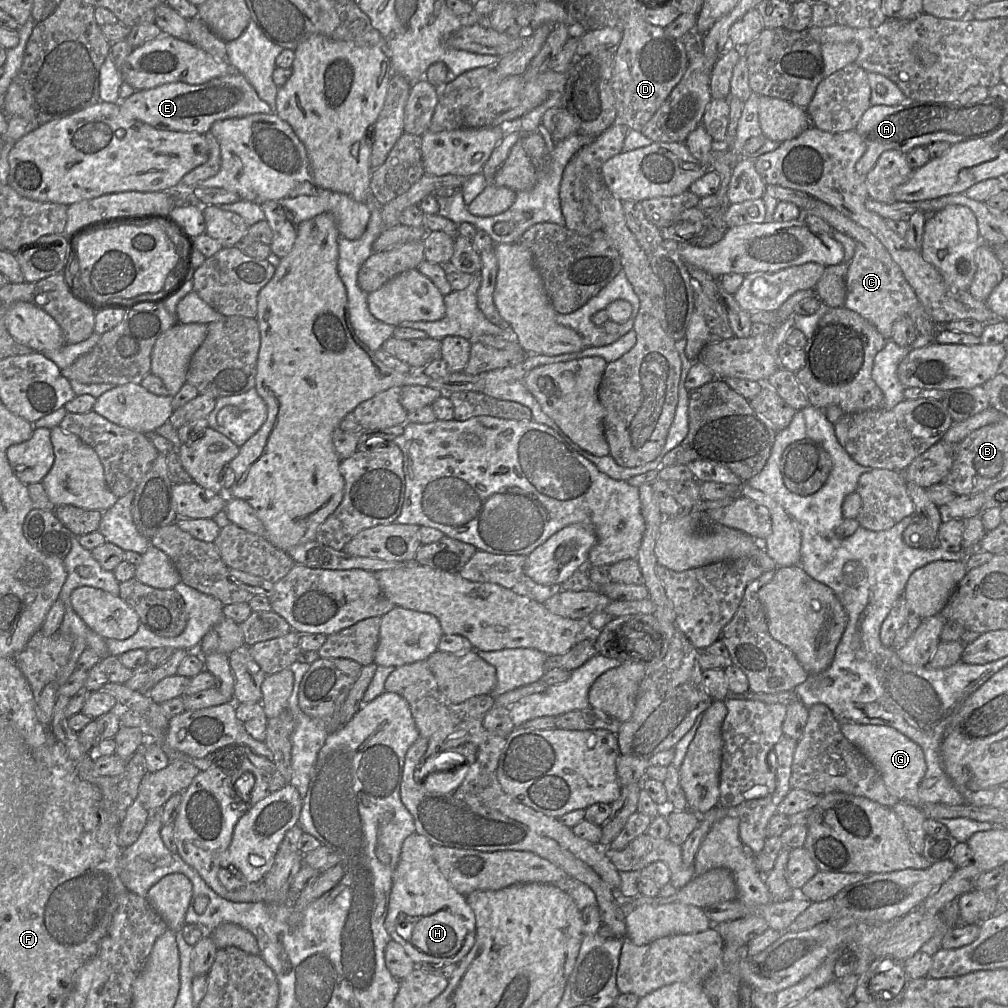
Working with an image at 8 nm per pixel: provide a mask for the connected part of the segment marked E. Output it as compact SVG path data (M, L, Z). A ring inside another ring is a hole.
M231 71L203 84L172 82L135 91L124 100L119 98L117 103L124 117L141 121L156 129L200 134L208 132L212 124L218 120L256 113L275 114L270 106L260 99L246 78L237 71Z

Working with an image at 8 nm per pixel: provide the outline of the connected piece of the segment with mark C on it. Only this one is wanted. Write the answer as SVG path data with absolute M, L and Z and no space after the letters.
M816 198L811 199L803 209L823 218L834 230L850 236L855 241L855 253L848 263L846 274L846 297L843 304L845 308L860 314L869 321L886 340L890 340L894 322L904 316L909 316L914 321L918 335L936 335L942 325L932 321L900 267L869 230L833 206Z

